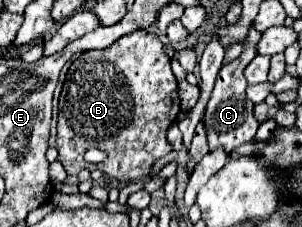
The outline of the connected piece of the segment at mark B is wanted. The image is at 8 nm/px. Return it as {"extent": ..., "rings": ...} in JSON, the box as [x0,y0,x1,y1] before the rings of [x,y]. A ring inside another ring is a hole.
{"extent":[58,30,178,182],"rings":[[[134,30],[104,50],[82,52],[68,68],[58,110],[58,162],[74,176],[80,170],[100,168],[118,182],[146,178],[152,174],[154,162],[172,152],[166,132],[178,112],[178,82],[162,42],[154,32]],[[120,92],[128,98],[128,108],[120,106]],[[92,146],[108,152],[108,158],[100,164],[88,164],[84,152]]]}

